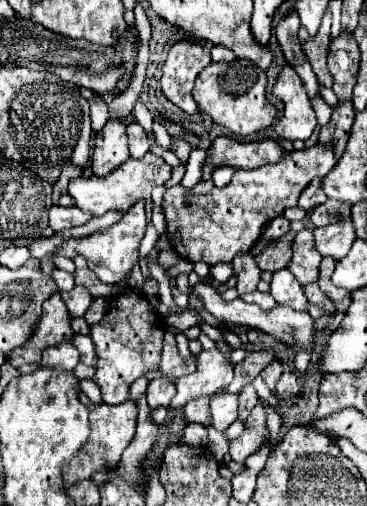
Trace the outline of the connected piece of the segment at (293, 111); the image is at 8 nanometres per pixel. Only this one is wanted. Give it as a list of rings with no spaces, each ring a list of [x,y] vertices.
[[[288,64],[278,76],[274,92],[284,102],[284,112],[278,124],[274,126],[274,132],[290,142],[306,142],[316,128],[316,114],[308,100],[304,84]]]

